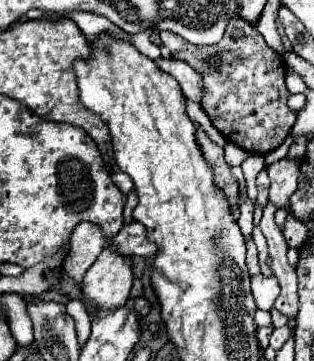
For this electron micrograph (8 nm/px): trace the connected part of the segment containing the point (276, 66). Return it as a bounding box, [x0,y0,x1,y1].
[159,17,297,155]

